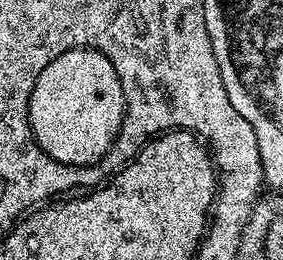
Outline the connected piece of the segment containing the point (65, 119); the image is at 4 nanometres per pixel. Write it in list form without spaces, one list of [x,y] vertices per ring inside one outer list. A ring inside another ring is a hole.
[[[77,48],[62,52],[38,76],[28,105],[32,141],[67,166],[99,162],[118,136],[124,119],[124,93],[114,64],[100,50]]]

